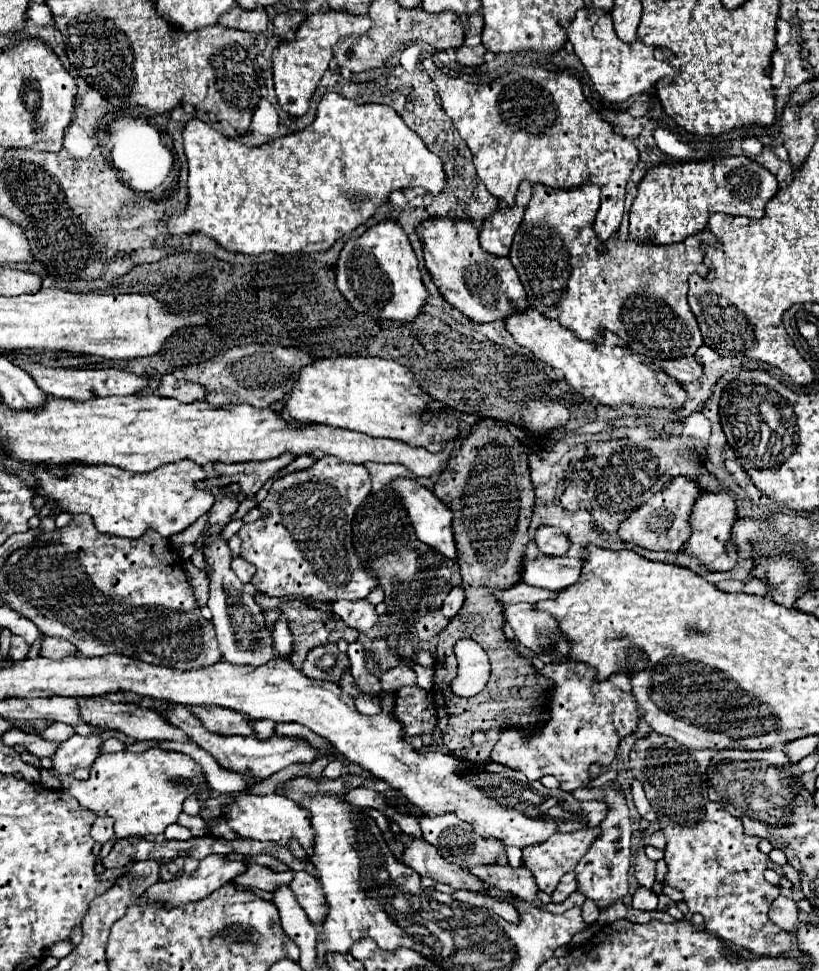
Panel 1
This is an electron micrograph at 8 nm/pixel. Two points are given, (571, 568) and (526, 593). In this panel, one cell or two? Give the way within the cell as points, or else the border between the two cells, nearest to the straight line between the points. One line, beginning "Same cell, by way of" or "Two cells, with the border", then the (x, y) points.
Two cells, with the border (522, 582), (528, 583), (533, 587), (550, 589), (551, 591), (557, 592)

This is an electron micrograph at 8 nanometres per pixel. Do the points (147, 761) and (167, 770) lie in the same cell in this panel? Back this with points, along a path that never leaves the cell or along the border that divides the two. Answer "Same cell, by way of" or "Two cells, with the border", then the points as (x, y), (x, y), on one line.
Same cell, by way of (157, 766)

